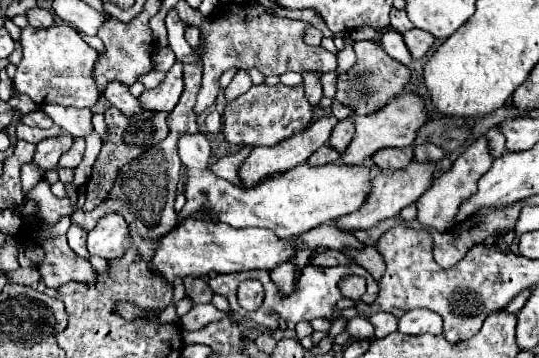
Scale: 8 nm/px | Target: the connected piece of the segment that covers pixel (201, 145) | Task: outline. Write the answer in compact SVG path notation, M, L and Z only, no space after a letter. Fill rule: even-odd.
M181 133L177 149L183 165L189 171L189 183L185 193L187 203L178 213L179 220L192 216L197 211L207 211L217 221L225 221L231 227L265 227L271 229L279 239L287 239L307 233L321 223L329 223L357 211L371 193L371 169L367 165L331 163L311 167L303 163L281 173L279 177L263 181L255 189L241 189L209 171L211 147L203 133Z

